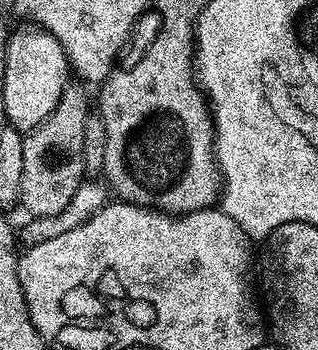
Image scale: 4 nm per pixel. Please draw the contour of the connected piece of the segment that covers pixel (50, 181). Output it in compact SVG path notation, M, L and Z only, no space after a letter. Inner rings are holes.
M66 87L63 97L49 117L36 123L23 137L21 172L18 173L17 197L22 206L35 216L58 214L68 206L69 200L85 180L85 140L87 138L87 98L83 91Z

